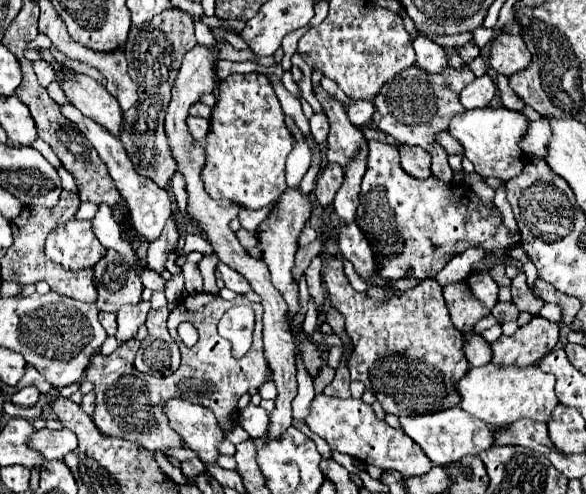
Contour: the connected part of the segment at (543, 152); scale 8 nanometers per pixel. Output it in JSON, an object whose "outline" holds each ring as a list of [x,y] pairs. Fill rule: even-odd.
{"outline":[[[540,117],[538,121],[532,121],[528,127],[528,133],[524,135],[520,147],[524,153],[532,155],[532,157],[540,157],[544,159],[548,155],[548,141],[552,139],[552,131],[550,131],[550,121]]]}

